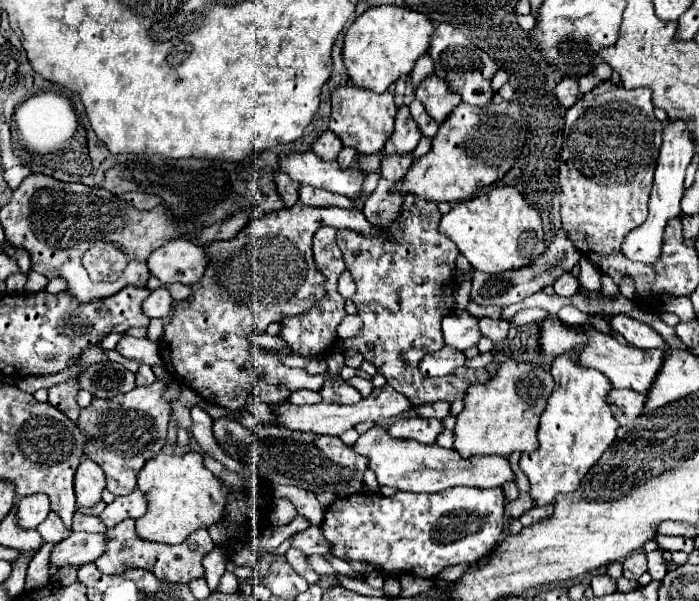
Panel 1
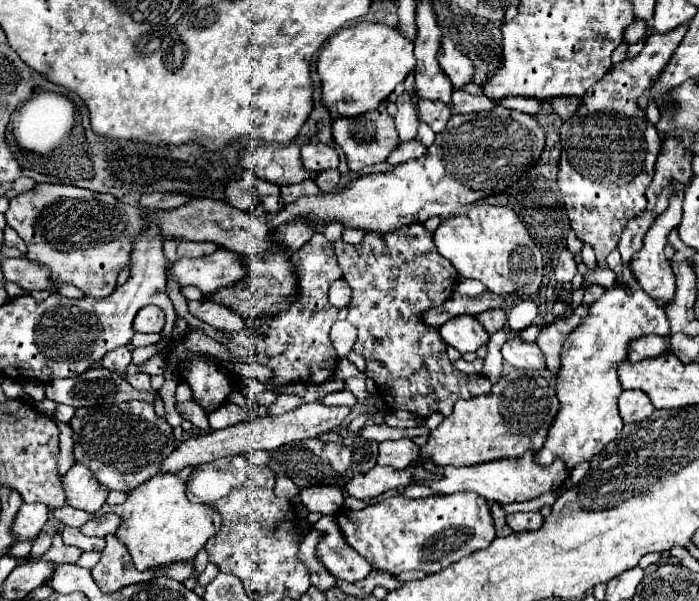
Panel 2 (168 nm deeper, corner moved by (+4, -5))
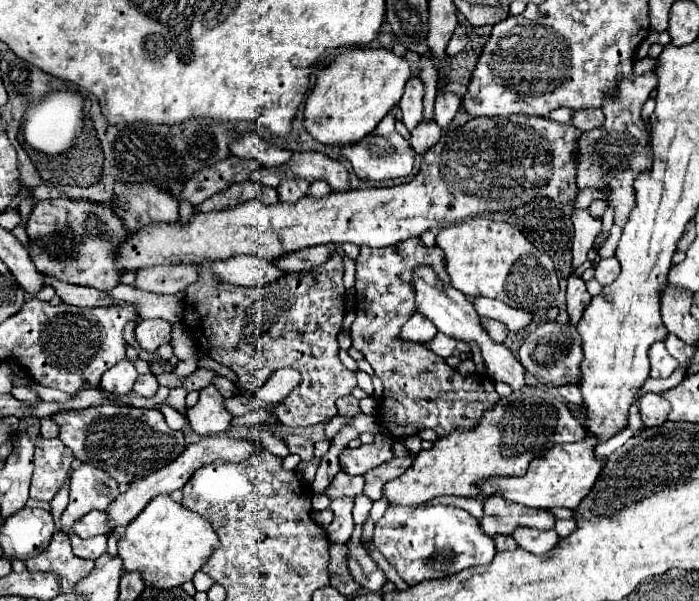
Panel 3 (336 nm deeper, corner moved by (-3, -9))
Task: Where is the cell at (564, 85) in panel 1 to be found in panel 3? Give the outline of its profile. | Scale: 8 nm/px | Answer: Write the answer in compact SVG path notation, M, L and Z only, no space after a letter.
M579 110L579 112L575 112L575 118L571 118L571 122L583 132L599 128L603 124L603 120L605 120L605 116L601 110Z

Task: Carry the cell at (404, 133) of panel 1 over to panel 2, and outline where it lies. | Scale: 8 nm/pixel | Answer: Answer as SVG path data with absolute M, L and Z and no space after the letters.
M400 94L398 100L396 100L396 106L398 106L398 112L394 116L394 124L396 124L400 140L402 142L414 140L416 130L418 130L418 116L416 116L416 110L414 110L414 106L410 102L410 96Z

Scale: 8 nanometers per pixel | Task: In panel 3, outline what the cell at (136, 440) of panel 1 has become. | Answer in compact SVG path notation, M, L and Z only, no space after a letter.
M103 404L83 410L63 410L51 418L59 426L59 438L67 448L71 448L79 462L99 466L119 484L131 484L147 474L157 472L185 450L183 432L171 430L159 410Z

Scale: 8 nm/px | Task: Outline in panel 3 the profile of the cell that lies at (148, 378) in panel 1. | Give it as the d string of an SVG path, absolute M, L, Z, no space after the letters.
M145 374L145 376L139 376L137 382L135 382L135 392L141 394L141 396L155 396L159 384L157 384L157 378L153 374Z

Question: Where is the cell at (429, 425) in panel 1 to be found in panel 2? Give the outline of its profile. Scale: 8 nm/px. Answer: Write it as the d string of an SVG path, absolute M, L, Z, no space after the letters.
M410 438L386 440L386 442L380 442L378 464L388 464L388 466L394 466L394 468L402 468L402 466L408 466L408 462L416 460L418 454L420 454L420 448Z

